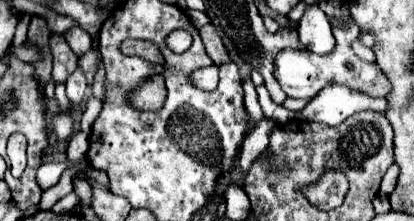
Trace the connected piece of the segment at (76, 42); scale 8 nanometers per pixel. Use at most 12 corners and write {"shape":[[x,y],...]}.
{"shape":[[80,27],[66,31],[70,49],[76,55],[90,51],[92,39]]}

